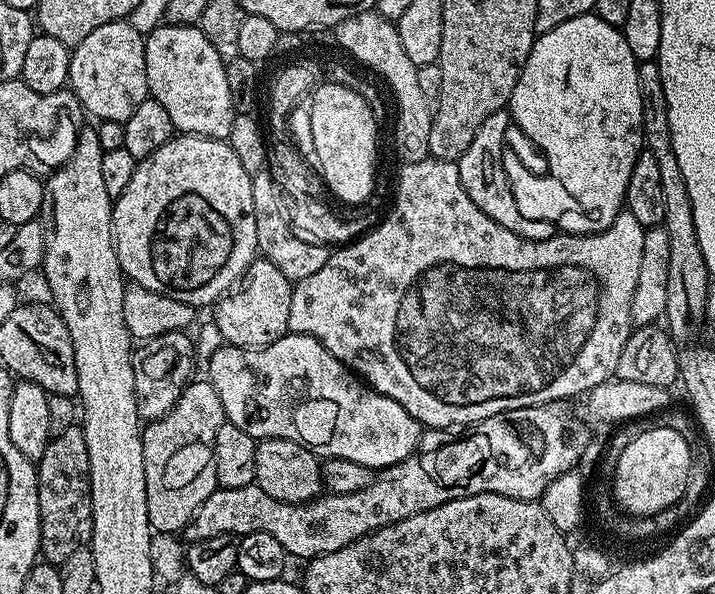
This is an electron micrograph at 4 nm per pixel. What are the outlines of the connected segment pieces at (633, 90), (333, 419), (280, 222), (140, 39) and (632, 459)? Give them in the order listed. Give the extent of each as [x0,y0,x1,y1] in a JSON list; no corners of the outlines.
[[507,14,644,234],[206,332,422,470],[251,168,331,282],[68,19,149,124],[612,426,694,515]]

